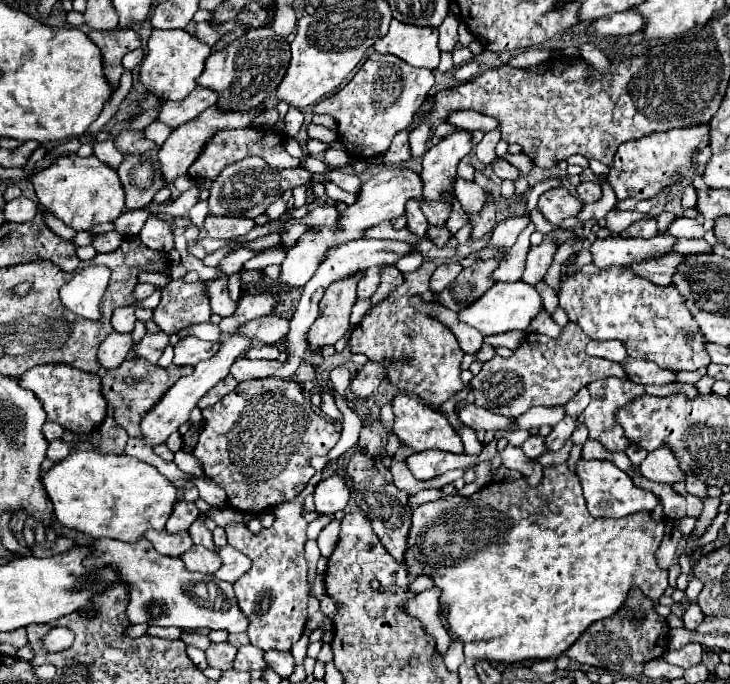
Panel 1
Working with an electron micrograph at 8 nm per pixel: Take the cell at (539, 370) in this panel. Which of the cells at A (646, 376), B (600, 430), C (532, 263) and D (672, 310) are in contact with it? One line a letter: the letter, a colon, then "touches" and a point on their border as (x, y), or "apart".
A: touches (622, 370)
B: touches (607, 377)
C: apart
D: touches (581, 329)

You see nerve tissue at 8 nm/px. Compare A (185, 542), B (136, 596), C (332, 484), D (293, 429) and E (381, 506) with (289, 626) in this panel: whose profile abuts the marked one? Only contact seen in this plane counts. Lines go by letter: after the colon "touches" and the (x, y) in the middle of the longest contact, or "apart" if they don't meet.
A: apart
B: touches (240, 607)
C: touches (317, 484)
D: touches (298, 493)
E: apart

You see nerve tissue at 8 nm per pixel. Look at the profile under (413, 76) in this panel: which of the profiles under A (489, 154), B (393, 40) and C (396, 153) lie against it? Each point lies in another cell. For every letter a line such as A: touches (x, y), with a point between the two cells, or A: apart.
A: apart
B: touches (403, 60)
C: touches (392, 139)

